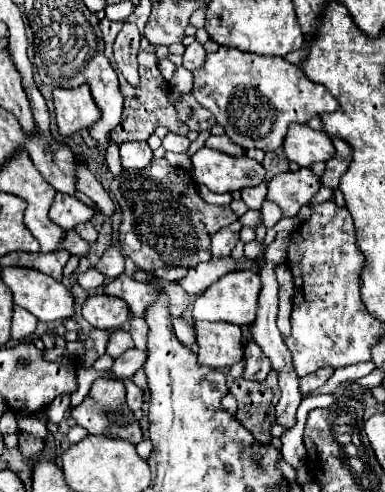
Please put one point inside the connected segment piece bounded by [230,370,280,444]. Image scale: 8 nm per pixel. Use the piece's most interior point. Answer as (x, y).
(256, 404)

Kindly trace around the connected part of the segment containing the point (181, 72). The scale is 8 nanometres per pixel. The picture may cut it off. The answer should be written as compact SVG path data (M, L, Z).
M178 68L178 70L174 72L170 84L172 84L172 88L174 88L176 92L186 94L186 92L192 92L192 80L194 80L194 78L192 78L192 72L188 72L188 70L184 70L184 68Z

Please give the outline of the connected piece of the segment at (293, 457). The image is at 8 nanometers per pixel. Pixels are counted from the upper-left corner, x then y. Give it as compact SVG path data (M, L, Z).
M300 406L298 408L298 424L290 432L284 432L280 436L280 440L282 440L282 450L280 452L292 468L298 468L298 466L306 464L306 448L302 444L302 426L306 422L306 414L308 414L308 408Z

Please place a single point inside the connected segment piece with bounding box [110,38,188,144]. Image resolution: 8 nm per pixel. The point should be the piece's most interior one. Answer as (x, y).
(146, 106)

